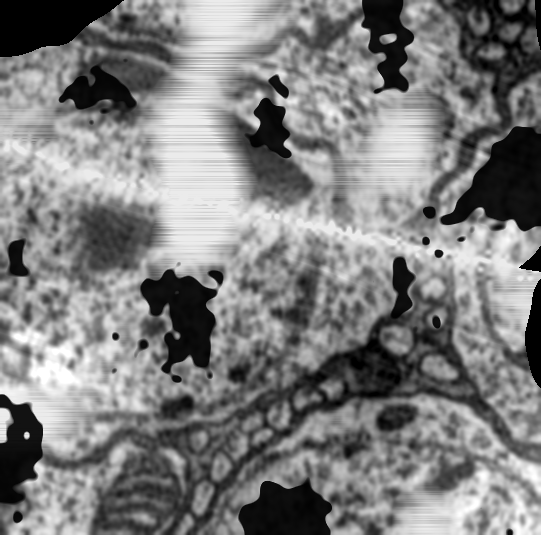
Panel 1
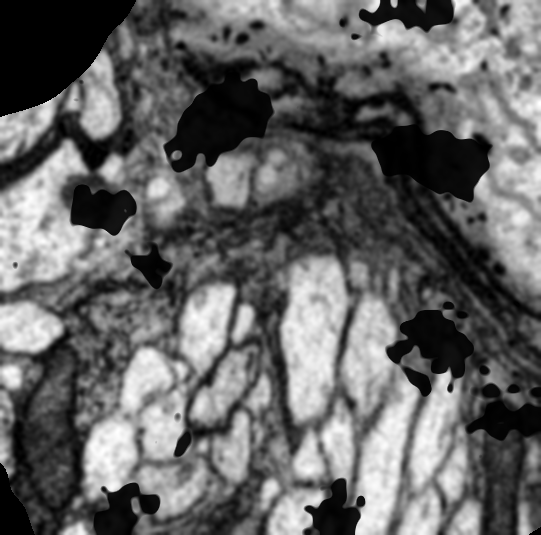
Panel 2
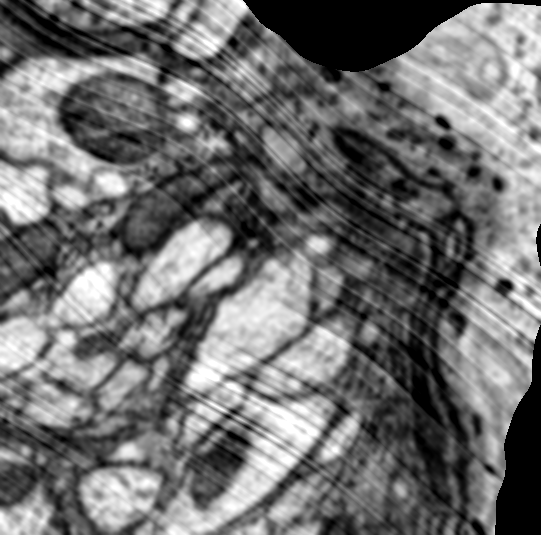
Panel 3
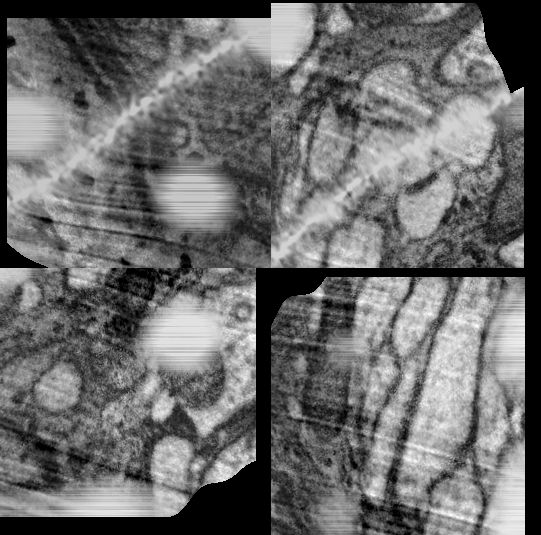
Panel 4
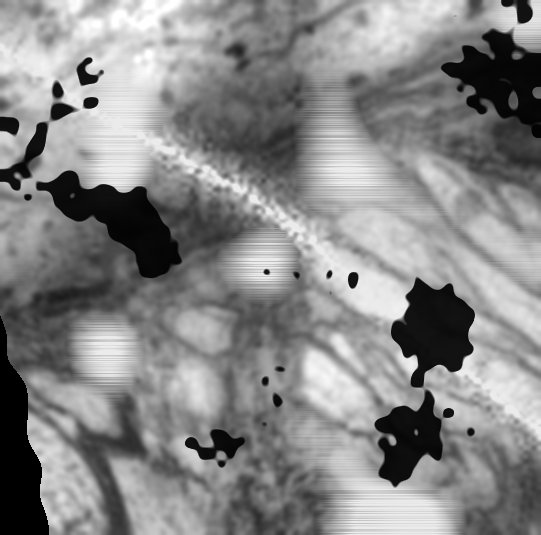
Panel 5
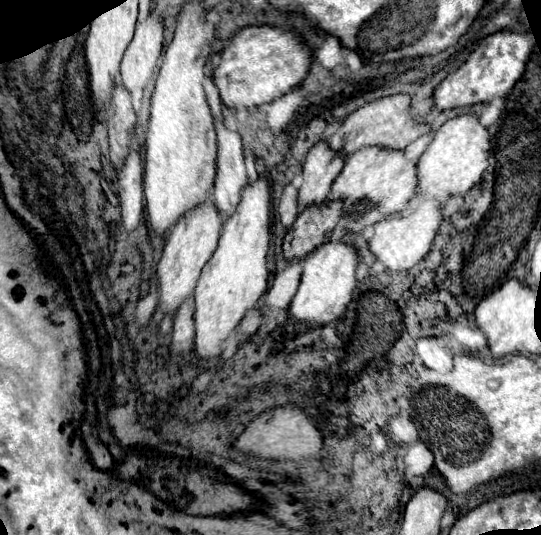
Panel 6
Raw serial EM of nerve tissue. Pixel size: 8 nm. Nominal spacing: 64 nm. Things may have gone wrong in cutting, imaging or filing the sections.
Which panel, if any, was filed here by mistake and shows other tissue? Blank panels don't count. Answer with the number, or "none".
1

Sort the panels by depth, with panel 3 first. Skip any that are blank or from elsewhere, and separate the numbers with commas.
3, 6, 4, 2, 5

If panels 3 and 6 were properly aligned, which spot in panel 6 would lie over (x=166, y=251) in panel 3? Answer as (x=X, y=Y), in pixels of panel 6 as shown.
(x=341, y=294)

